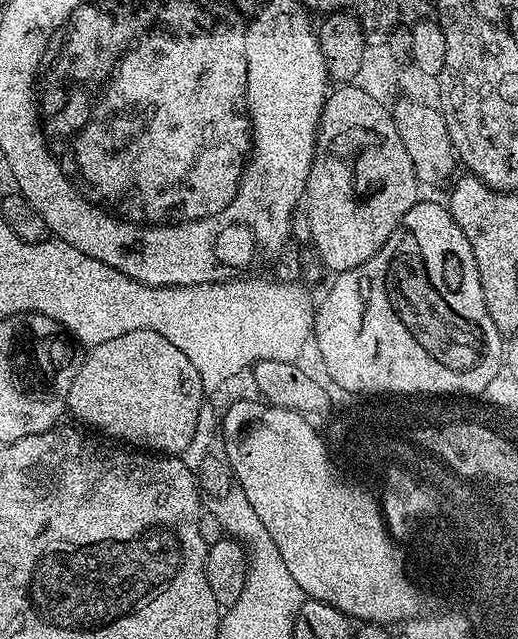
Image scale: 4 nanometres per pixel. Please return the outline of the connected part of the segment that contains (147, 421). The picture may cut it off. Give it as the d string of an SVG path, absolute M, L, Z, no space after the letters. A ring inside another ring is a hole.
M137 329L107 340L92 347L88 354L86 360L84 357L78 365L72 381L68 393L68 413L113 438L127 441L124 443L139 444L141 446L138 447L167 456L182 455L195 434L199 408L205 401L202 371L195 368L191 360L166 337L150 329Z

